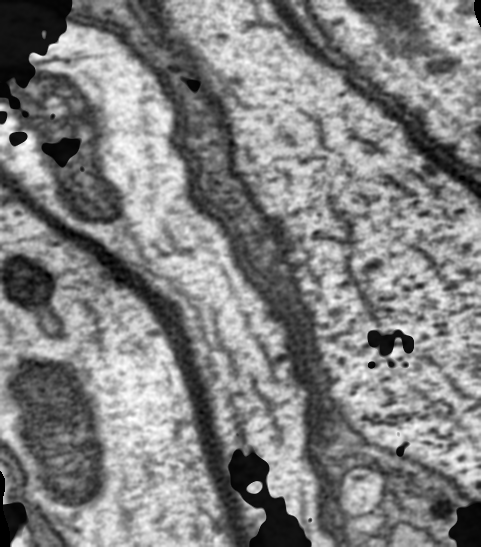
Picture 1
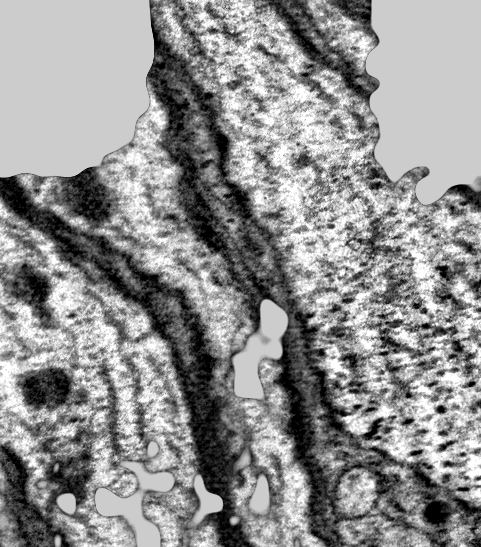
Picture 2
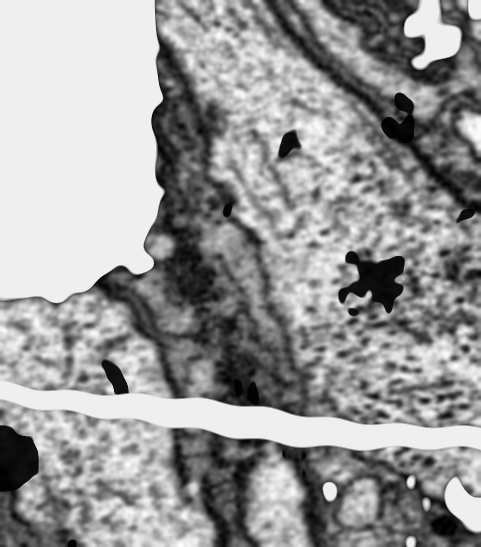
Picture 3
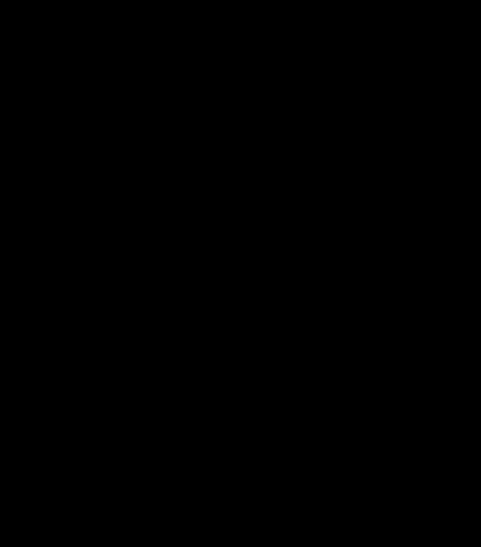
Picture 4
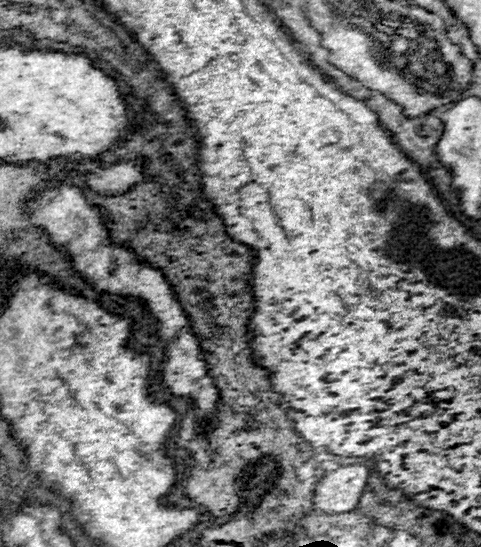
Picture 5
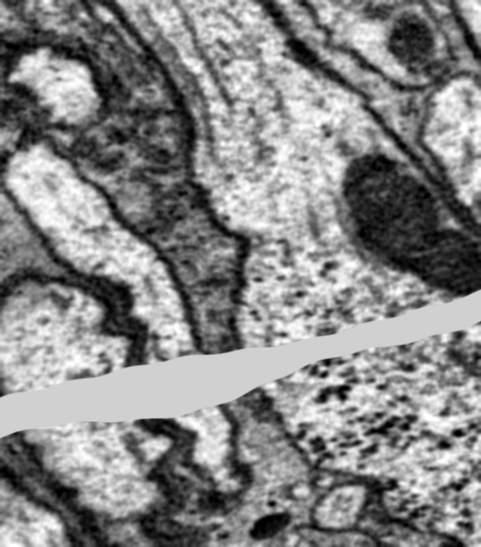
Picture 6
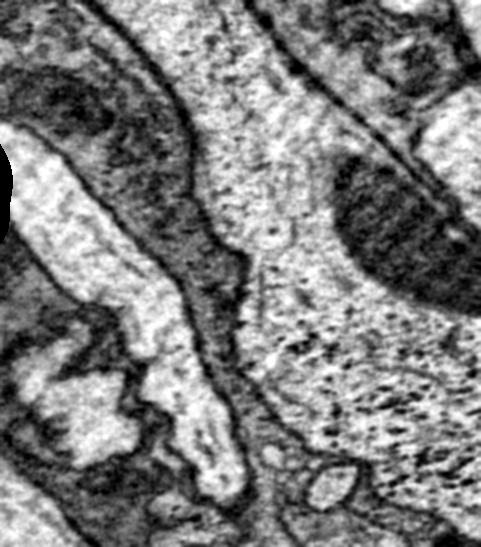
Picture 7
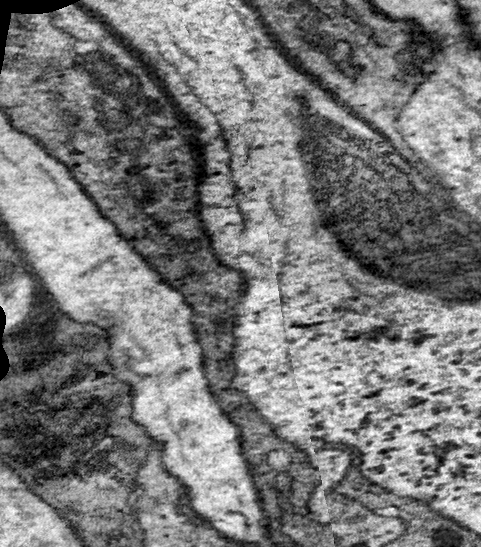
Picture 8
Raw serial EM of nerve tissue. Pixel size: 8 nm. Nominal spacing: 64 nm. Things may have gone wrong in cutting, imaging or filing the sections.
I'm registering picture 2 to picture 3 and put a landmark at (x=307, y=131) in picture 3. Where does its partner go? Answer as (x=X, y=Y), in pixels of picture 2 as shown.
(x=316, y=135)

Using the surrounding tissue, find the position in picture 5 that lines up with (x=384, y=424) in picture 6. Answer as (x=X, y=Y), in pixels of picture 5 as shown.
(x=379, y=407)

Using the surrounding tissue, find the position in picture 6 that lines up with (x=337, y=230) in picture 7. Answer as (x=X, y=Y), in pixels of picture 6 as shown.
(x=333, y=217)

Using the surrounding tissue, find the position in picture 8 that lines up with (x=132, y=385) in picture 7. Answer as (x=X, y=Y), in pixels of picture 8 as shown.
(x=137, y=400)

